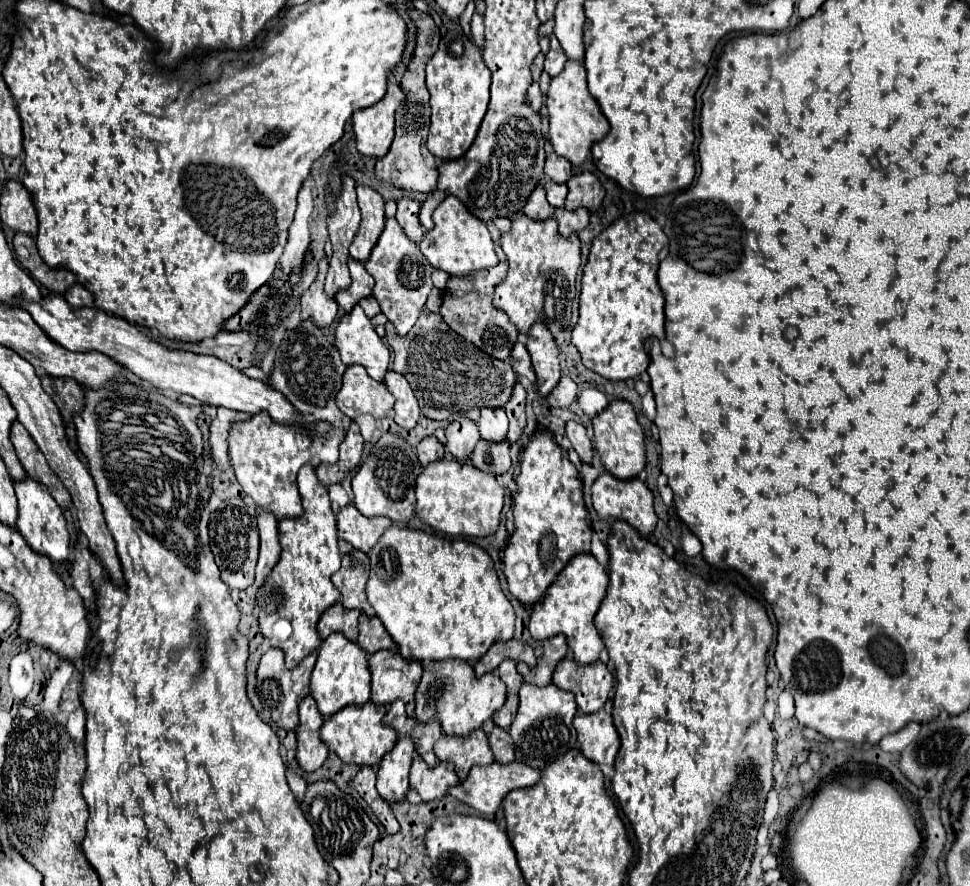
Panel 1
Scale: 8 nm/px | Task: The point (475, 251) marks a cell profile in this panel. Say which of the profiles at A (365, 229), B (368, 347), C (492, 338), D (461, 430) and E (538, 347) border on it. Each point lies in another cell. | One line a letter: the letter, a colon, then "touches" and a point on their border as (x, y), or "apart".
A: apart
B: apart
C: touches (475, 271)
D: apart
E: apart

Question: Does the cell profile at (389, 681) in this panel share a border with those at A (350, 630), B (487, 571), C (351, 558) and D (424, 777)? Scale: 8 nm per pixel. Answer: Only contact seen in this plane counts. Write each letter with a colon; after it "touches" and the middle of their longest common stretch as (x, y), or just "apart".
A: apart
B: touches (409, 659)
C: apart
D: apart

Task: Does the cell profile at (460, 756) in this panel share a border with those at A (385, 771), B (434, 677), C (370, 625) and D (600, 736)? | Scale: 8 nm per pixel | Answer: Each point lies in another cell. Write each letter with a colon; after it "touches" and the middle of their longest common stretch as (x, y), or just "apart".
A: apart
B: touches (462, 736)
C: apart
D: apart

